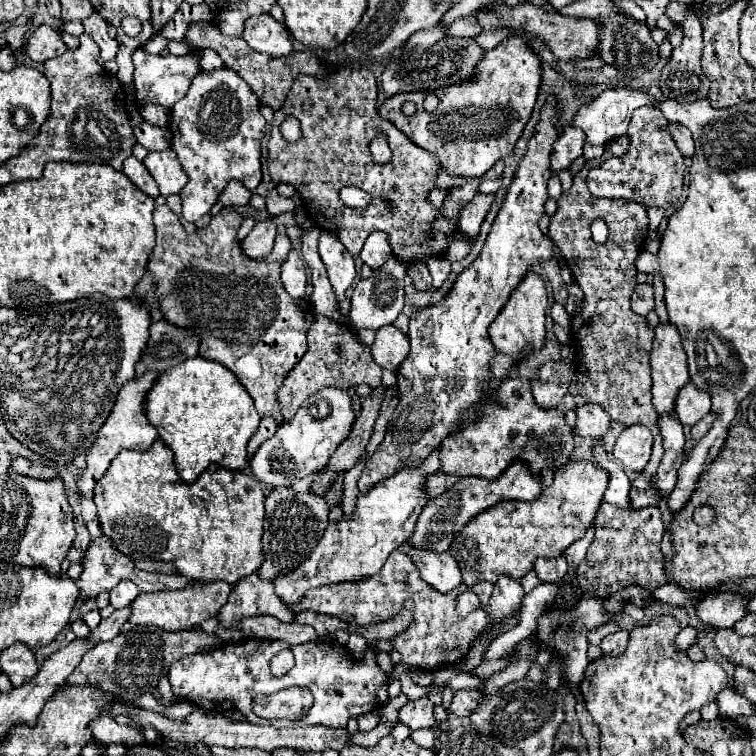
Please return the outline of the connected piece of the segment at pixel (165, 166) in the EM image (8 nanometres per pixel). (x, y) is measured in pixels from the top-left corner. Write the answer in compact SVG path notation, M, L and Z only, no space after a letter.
M173 149L153 151L145 157L143 163L149 169L149 173L153 175L153 179L157 181L163 197L177 195L187 185L187 175L181 163L177 161L177 155Z

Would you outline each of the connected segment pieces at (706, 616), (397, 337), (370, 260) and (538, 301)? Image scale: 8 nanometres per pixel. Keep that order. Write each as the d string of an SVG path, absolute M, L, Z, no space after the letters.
M731 593L707 595L695 603L697 619L713 629L727 629L745 615L747 599L731 597Z
M389 325L376 331L371 353L374 361L383 369L397 371L399 365L407 359L409 351L409 339L397 327Z
M371 233L363 245L361 259L367 263L373 271L377 271L387 259L391 257L391 249L387 245L387 235L385 233Z
M527 271L521 283L511 293L509 301L489 325L489 337L497 351L509 355L521 355L523 351L541 351L545 345L545 315L547 315L547 289L539 273Z

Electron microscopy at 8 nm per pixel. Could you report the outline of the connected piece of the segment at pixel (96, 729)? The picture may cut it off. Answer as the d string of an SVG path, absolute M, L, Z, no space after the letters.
M101 715L99 719L95 719L91 723L91 729L93 729L93 737L95 741L103 743L103 745L113 745L113 743L123 743L123 745L137 745L143 741L143 735L141 731L137 729L131 729L131 727L121 727L113 721L113 717L109 715Z

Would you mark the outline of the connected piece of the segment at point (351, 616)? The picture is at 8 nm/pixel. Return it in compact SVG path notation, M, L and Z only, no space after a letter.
M397 549L387 557L383 569L379 573L375 573L375 577L371 577L367 581L359 581L359 583L325 585L325 587L313 589L311 593L307 593L307 597L299 605L293 605L291 609L317 611L317 613L339 617L345 623L371 625L371 623L381 623L381 621L391 619L395 613L399 613L403 609L405 599L413 599L415 601L414 620L403 635L393 637L393 647L401 653L403 663L413 665L413 667L423 667L423 671L433 673L445 661L461 661L469 653L475 635L487 625L487 615L483 611L483 605L487 605L493 585L487 585L483 581L473 587L461 585L461 593L463 591L477 593L477 597L481 601L481 607L475 609L473 613L469 613L469 617L461 617L455 611L457 595L459 595L457 589L451 593L439 595L435 589L431 589L419 577L419 571L415 569L413 561L403 551Z

